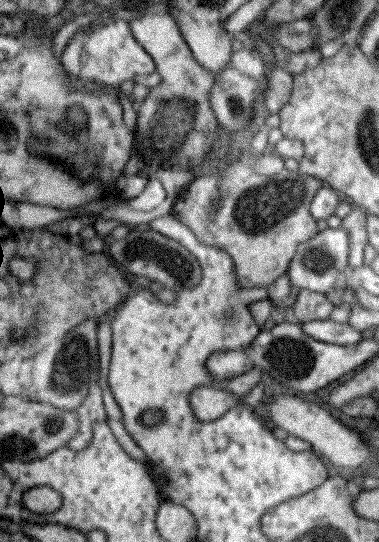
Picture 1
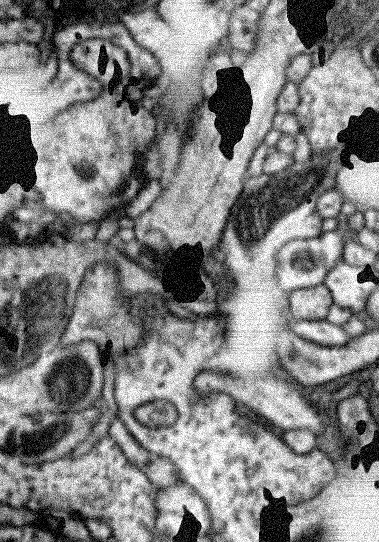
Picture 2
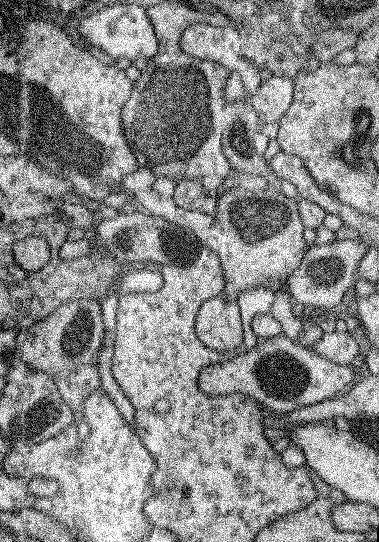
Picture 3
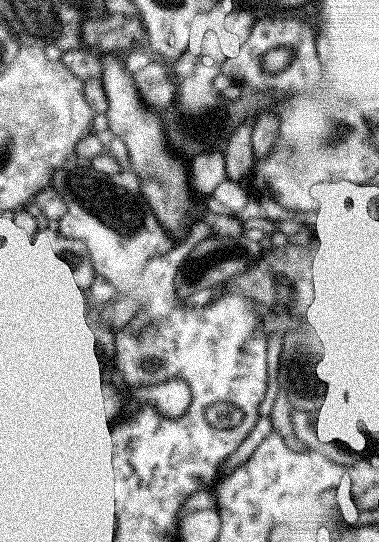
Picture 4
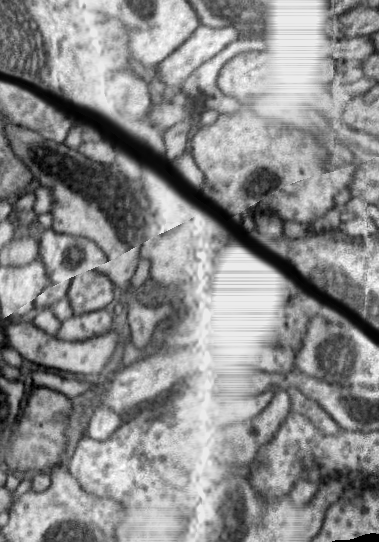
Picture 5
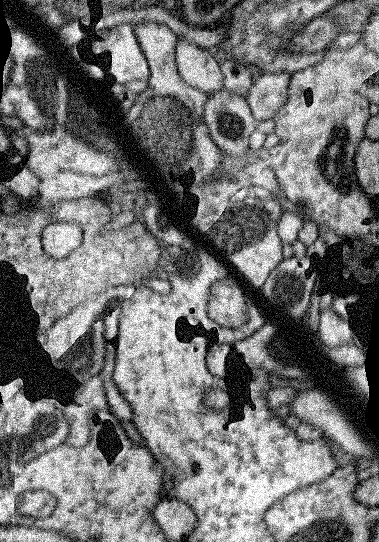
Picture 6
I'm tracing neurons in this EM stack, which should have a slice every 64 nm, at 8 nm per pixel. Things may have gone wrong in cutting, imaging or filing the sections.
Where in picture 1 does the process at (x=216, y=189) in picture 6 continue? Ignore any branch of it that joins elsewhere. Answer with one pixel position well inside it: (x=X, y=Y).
(x=258, y=220)

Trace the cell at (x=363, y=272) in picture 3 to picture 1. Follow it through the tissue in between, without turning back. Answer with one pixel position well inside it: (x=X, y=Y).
(x=378, y=235)

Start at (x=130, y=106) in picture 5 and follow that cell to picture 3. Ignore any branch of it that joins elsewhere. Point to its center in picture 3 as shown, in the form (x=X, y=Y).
(x=237, y=123)

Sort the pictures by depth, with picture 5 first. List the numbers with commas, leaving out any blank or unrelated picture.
5, 2, 4, 1, 6, 3

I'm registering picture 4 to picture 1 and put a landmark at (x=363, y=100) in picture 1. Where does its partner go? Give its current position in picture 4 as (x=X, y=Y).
(x=15, y=100)

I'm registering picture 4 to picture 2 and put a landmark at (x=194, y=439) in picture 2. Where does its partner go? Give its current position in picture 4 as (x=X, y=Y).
(x=184, y=439)

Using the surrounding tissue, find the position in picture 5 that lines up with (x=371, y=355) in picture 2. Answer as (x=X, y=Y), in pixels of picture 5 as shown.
(x=27, y=349)

